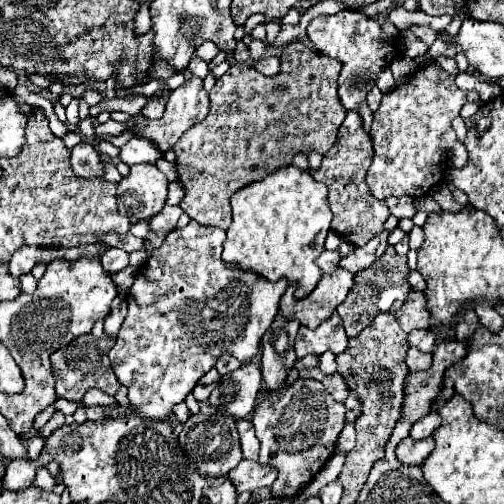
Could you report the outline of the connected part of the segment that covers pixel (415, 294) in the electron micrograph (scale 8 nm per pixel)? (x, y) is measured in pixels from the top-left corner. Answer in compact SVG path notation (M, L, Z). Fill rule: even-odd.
M410 290L406 302L396 312L396 320L404 332L414 328L430 328L430 314L426 310L426 300L420 290Z

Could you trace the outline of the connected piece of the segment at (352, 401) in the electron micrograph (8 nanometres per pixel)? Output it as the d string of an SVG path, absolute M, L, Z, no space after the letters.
M348 396L344 406L346 406L346 424L352 424L360 416L360 402L354 396Z

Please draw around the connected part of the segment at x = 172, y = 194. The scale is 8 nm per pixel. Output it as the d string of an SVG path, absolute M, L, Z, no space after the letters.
M173 181L169 184L168 196L166 200L167 205L178 206L180 200L184 197L184 188L179 181Z

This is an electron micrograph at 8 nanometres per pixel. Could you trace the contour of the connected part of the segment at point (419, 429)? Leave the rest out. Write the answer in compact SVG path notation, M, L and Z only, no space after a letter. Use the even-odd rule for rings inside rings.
M428 412L424 418L420 418L412 430L410 430L410 436L414 440L420 440L420 438L428 438L436 428L440 426L440 416L436 412Z

